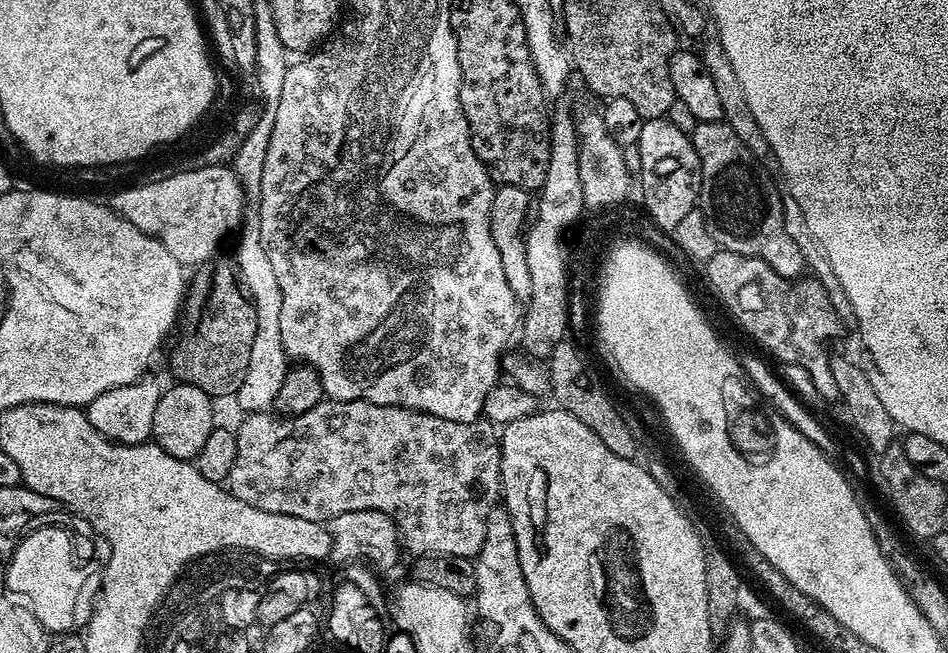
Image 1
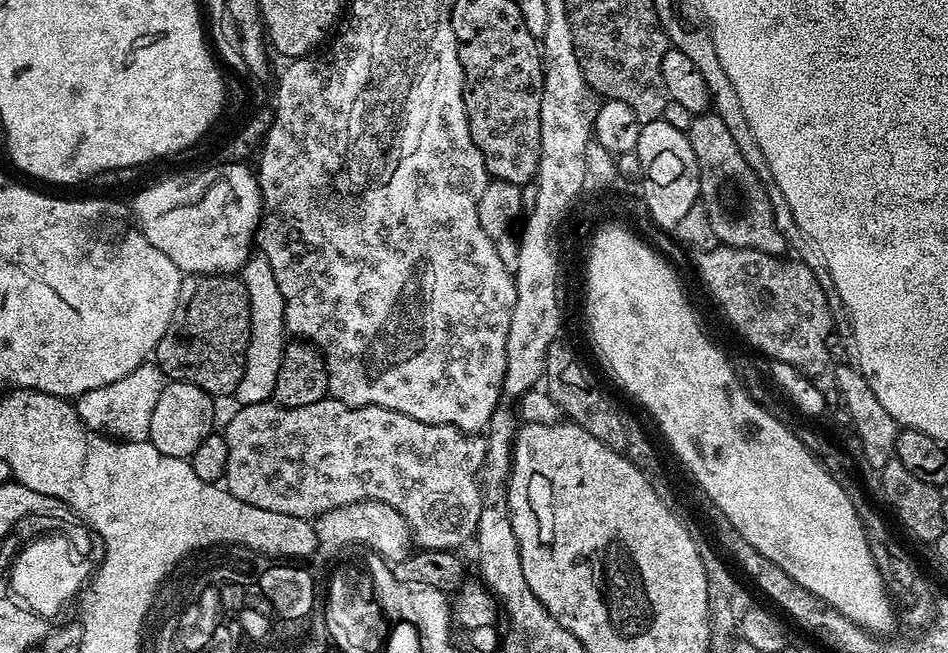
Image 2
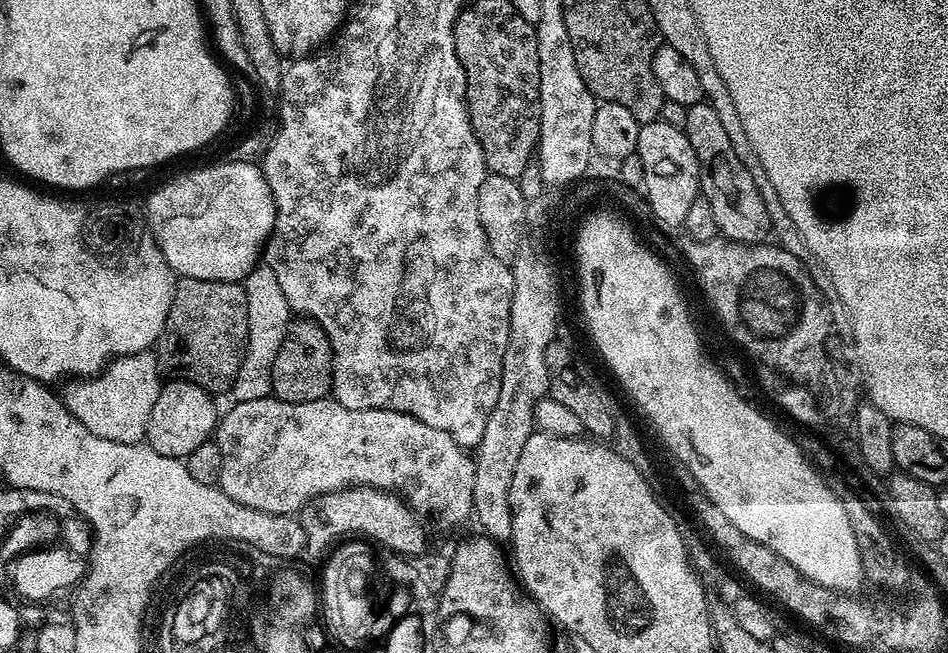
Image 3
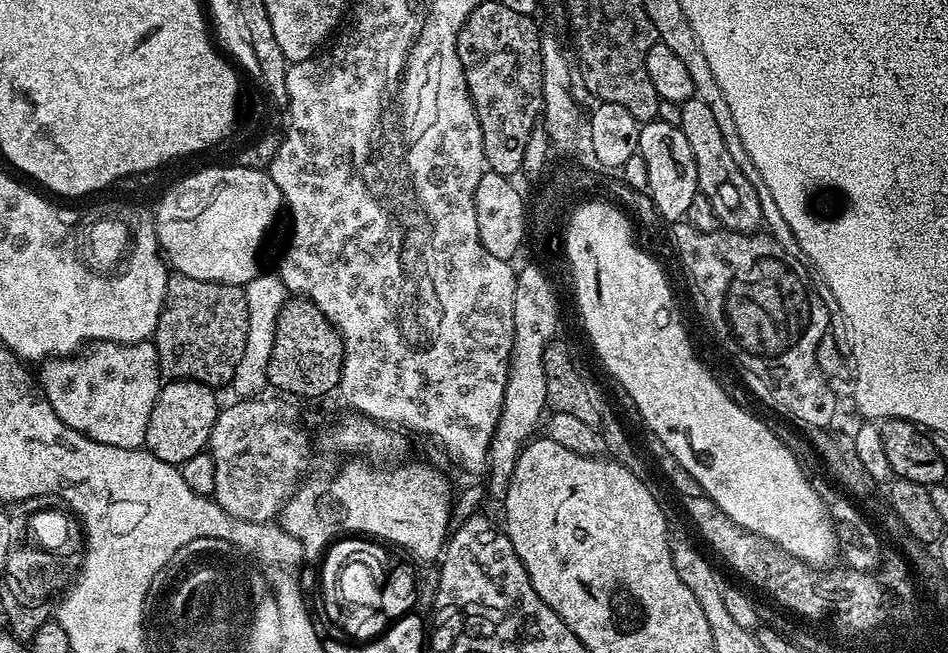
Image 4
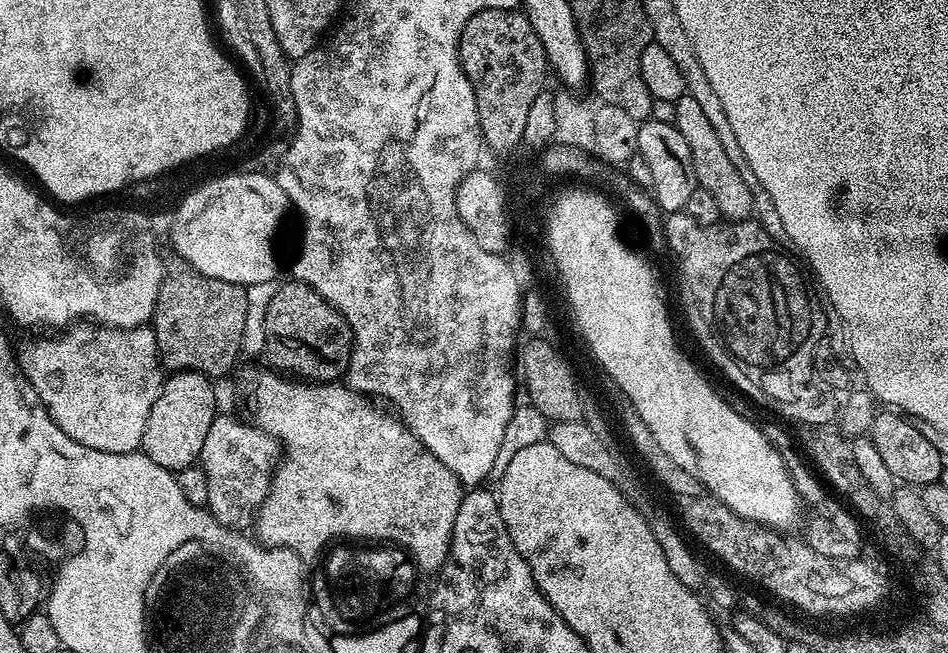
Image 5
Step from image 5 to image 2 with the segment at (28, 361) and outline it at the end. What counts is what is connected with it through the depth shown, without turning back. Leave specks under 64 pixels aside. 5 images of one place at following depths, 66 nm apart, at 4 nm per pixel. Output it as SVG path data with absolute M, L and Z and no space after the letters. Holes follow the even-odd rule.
M145 362L136 367L126 378L114 382L108 388L90 390L75 401L76 413L90 430L101 436L115 438L120 442L142 442L148 439L150 417L154 414L154 405L158 394L162 394L166 383L164 371L154 362Z

